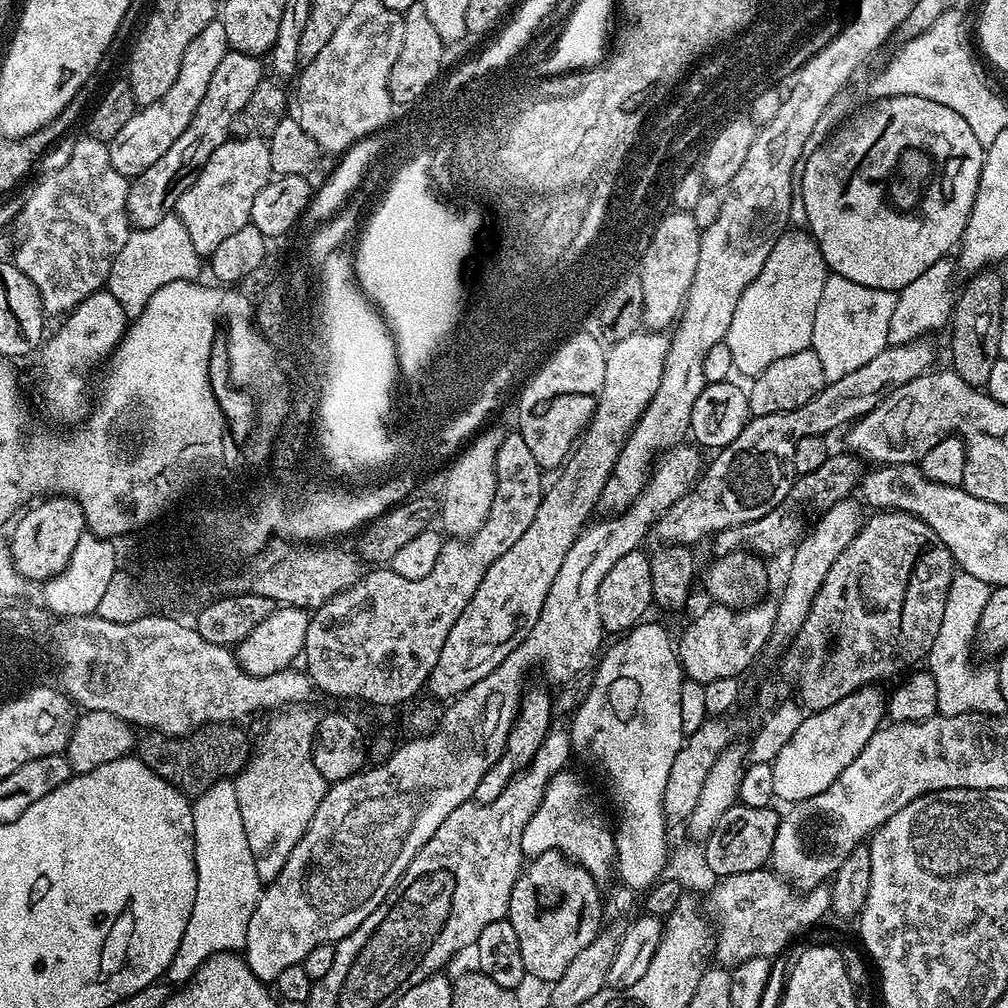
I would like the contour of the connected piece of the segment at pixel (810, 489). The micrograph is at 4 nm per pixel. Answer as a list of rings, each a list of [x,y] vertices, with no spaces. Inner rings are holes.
[[[829,455],[828,460],[822,462],[818,470],[814,470],[814,474],[797,476],[790,494],[786,494],[786,498],[782,498],[782,502],[774,510],[770,510],[770,514],[749,524],[739,524],[736,528],[727,528],[715,533],[717,553],[731,554],[747,550],[761,558],[769,558],[768,556],[774,555],[775,552],[786,551],[787,553],[805,533],[804,523],[808,520],[807,511],[822,514],[827,508],[834,506],[834,502],[849,499],[861,477],[864,476],[866,468],[859,456],[843,455]]]

